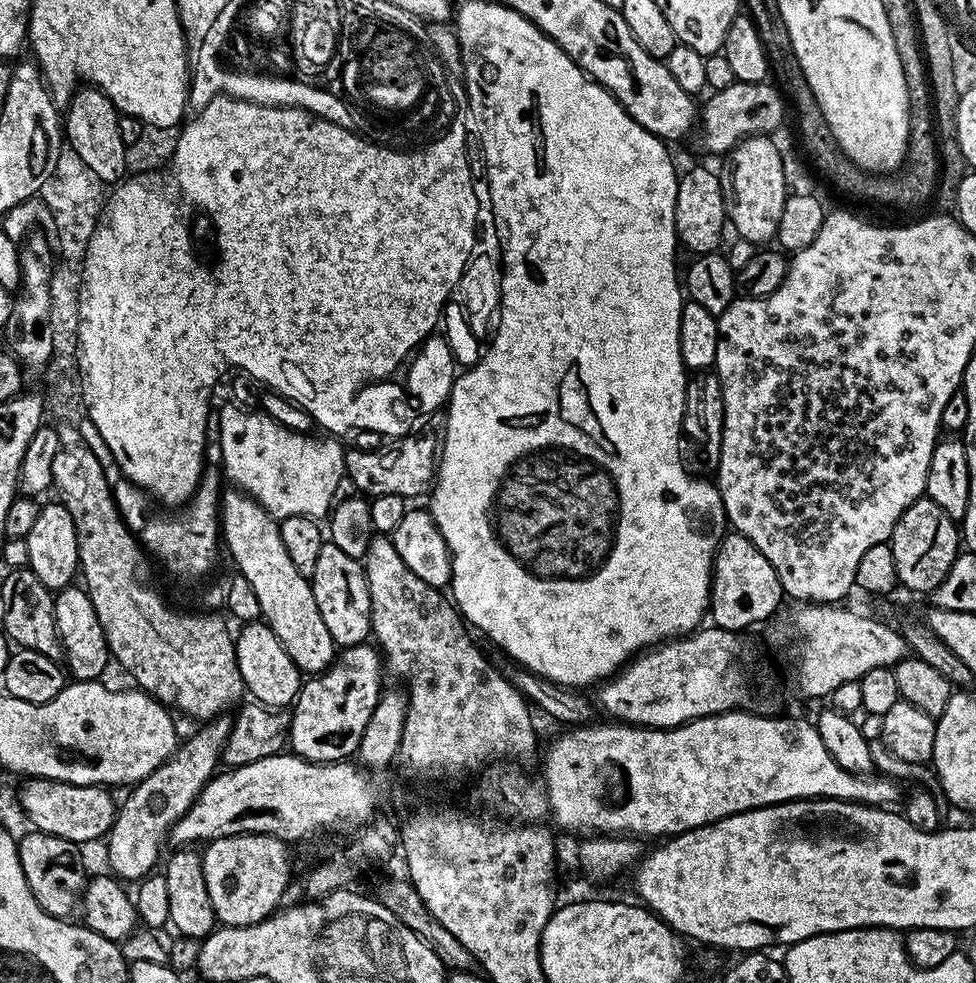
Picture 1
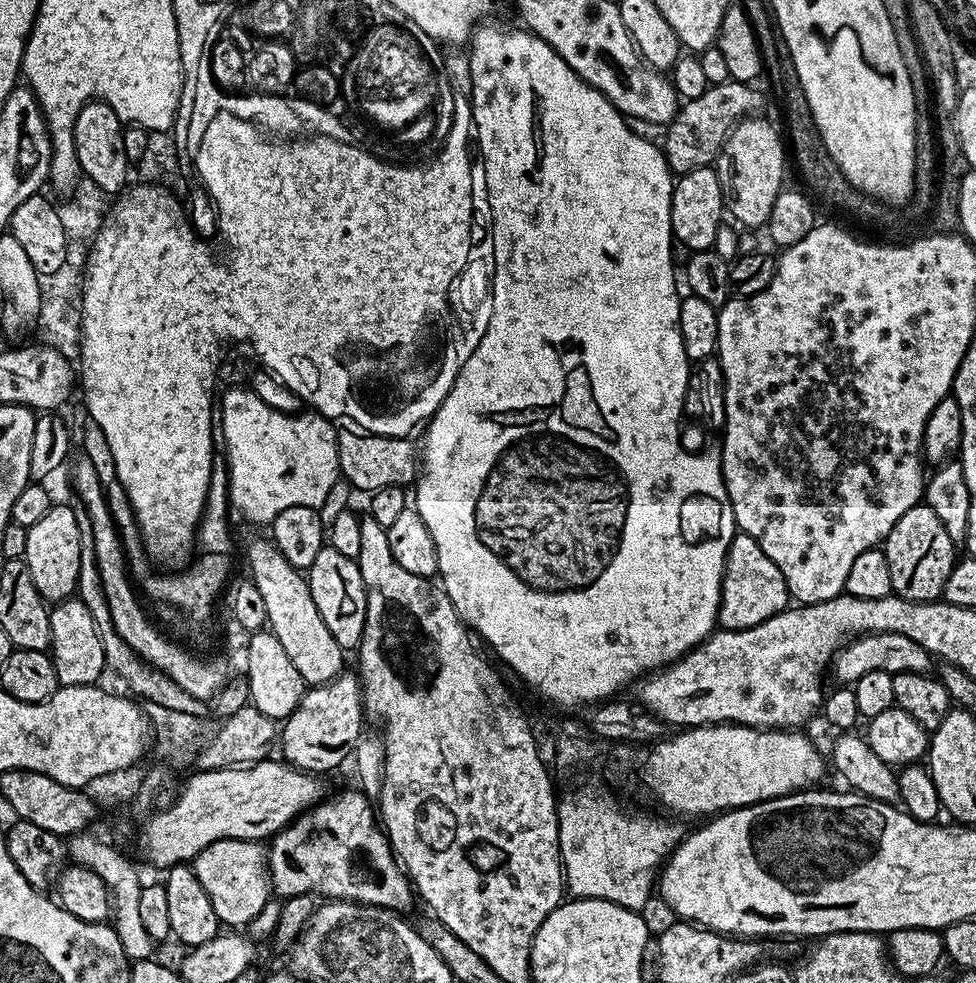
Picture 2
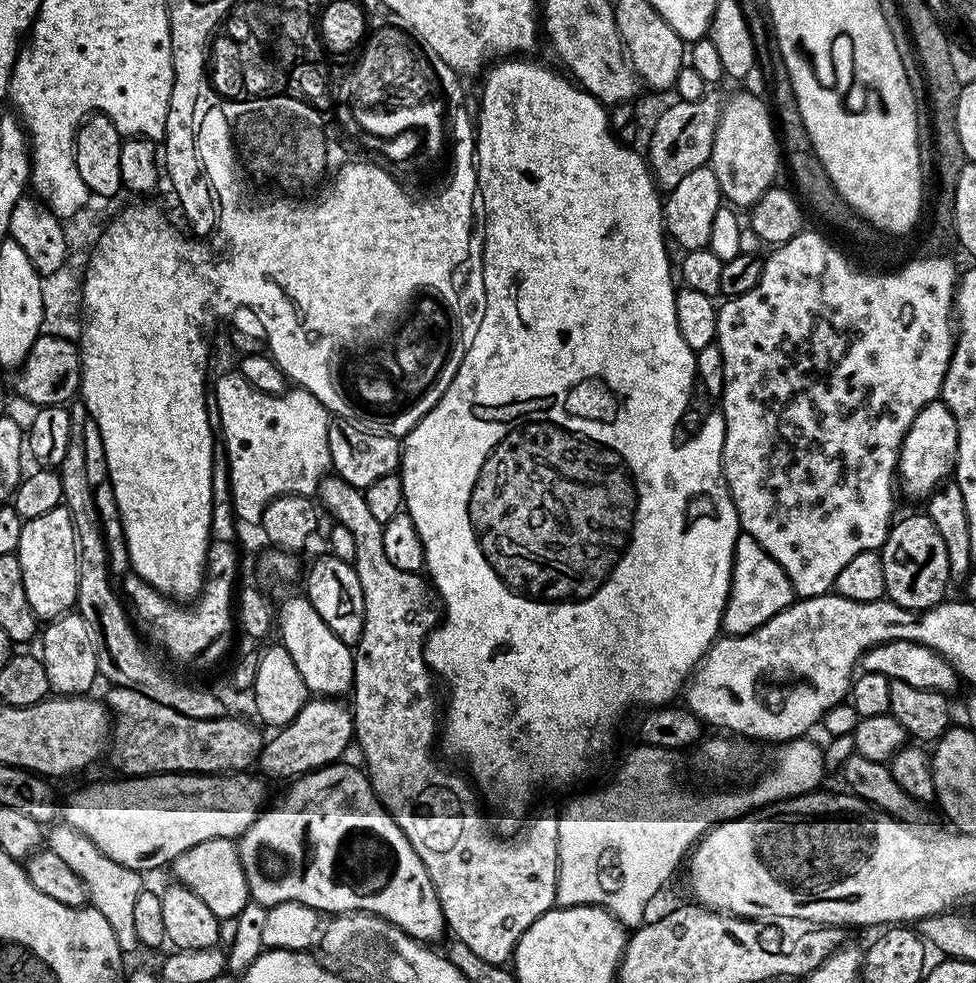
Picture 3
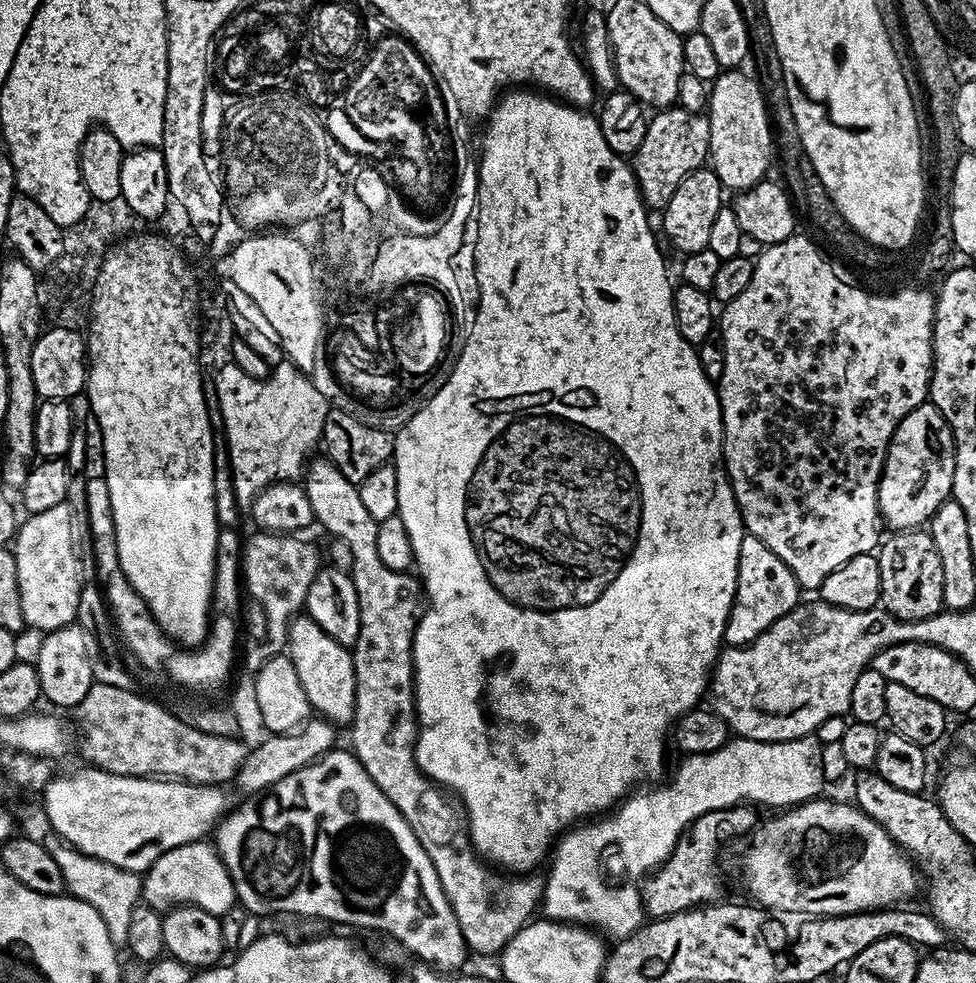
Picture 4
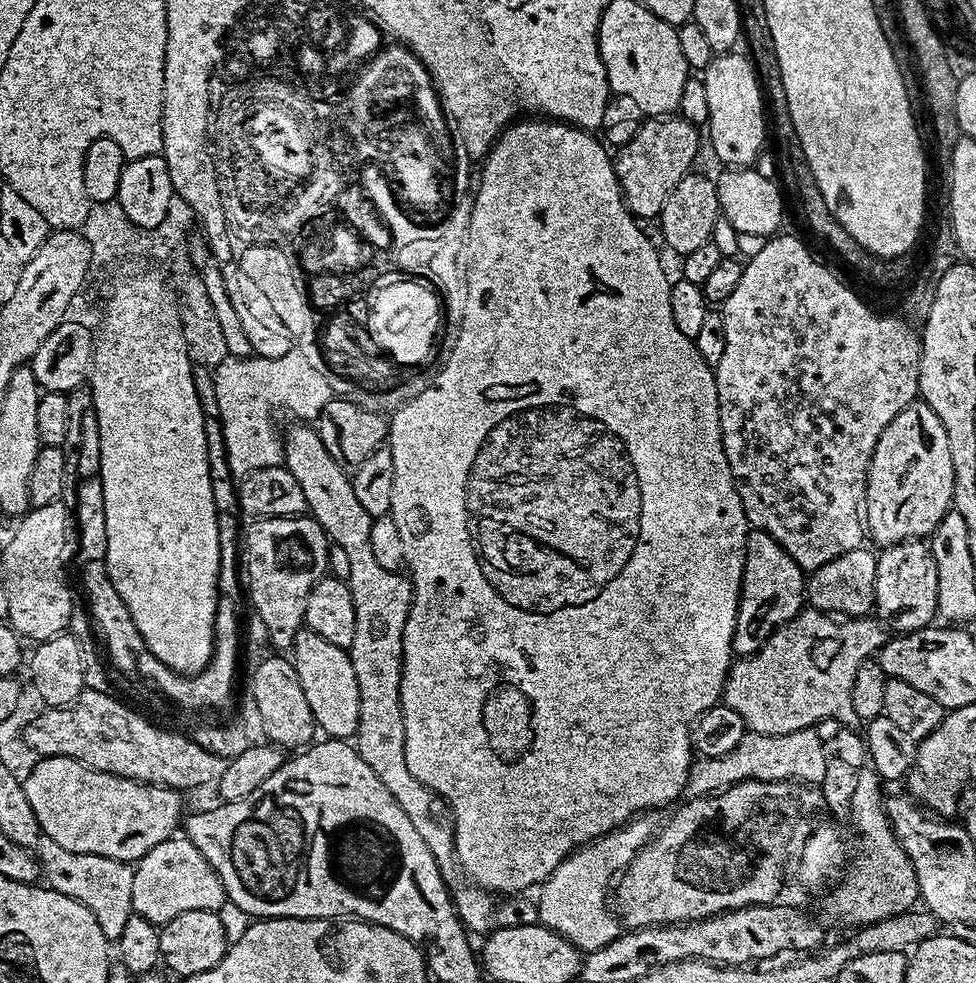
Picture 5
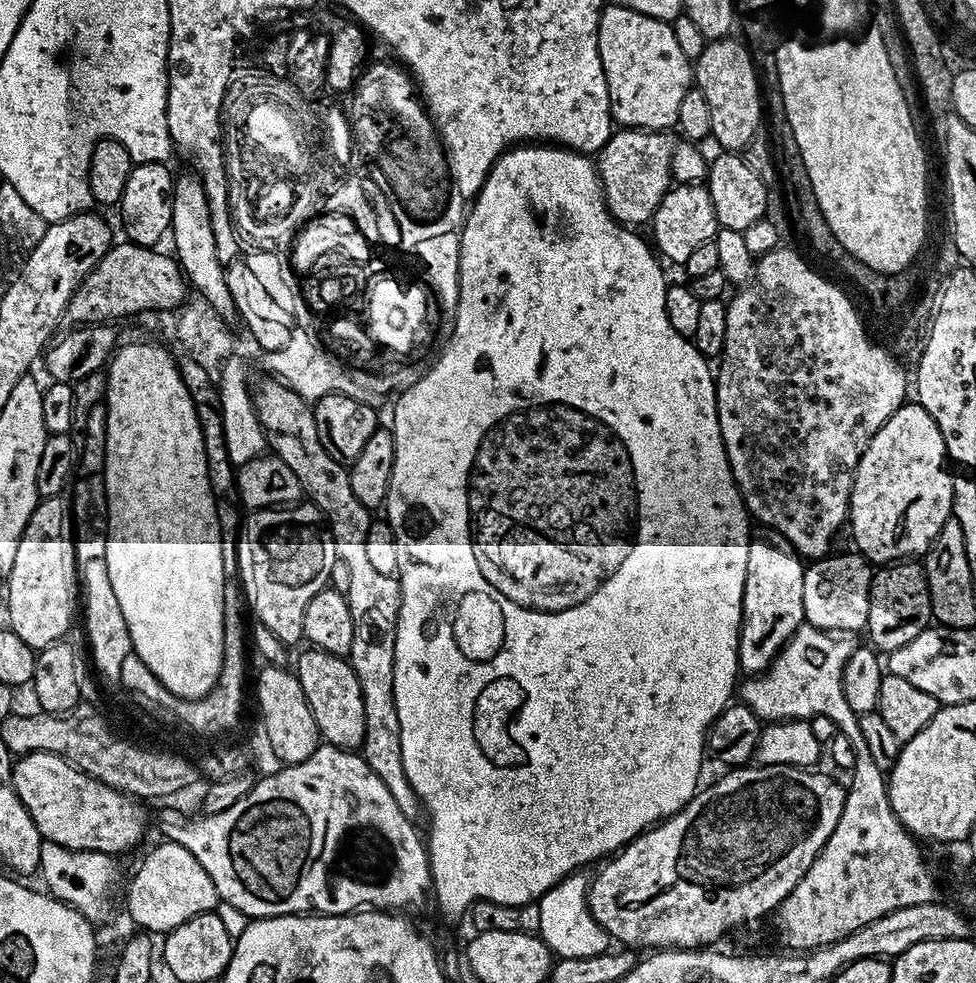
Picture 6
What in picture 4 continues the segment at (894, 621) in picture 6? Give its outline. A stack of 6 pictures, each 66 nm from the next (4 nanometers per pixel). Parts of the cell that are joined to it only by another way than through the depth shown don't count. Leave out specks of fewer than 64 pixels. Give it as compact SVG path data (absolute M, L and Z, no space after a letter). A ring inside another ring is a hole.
M900 530L885 539L878 548L880 561L880 604L887 612L903 620L921 620L936 616L944 608L942 598L942 561L938 558L938 549L934 547L934 538L928 530Z

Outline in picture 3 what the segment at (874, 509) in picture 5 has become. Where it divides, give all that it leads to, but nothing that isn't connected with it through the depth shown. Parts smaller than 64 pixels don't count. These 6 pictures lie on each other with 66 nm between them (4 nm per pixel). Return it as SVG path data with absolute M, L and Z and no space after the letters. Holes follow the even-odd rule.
M943 399L931 400L914 418L900 447L899 491L903 495L905 492L912 500L927 501L932 491L945 483L955 469L957 450L958 422L954 422L954 414L946 407Z

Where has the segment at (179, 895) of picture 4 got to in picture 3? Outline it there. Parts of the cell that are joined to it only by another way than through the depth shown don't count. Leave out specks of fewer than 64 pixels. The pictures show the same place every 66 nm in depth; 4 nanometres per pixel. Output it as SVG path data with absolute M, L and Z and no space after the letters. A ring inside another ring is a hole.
M214 838L210 842L198 842L198 846L190 846L190 850L172 860L170 871L175 883L198 894L198 898L202 898L202 902L206 902L206 906L210 906L210 910L214 910L221 921L236 918L250 903L244 872L240 868L240 857L236 854L236 844L232 840Z

